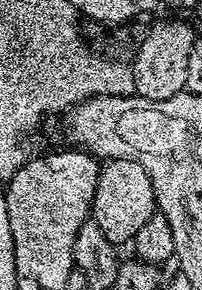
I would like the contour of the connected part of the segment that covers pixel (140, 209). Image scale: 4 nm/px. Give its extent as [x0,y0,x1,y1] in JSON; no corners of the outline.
[90,159,157,246]

